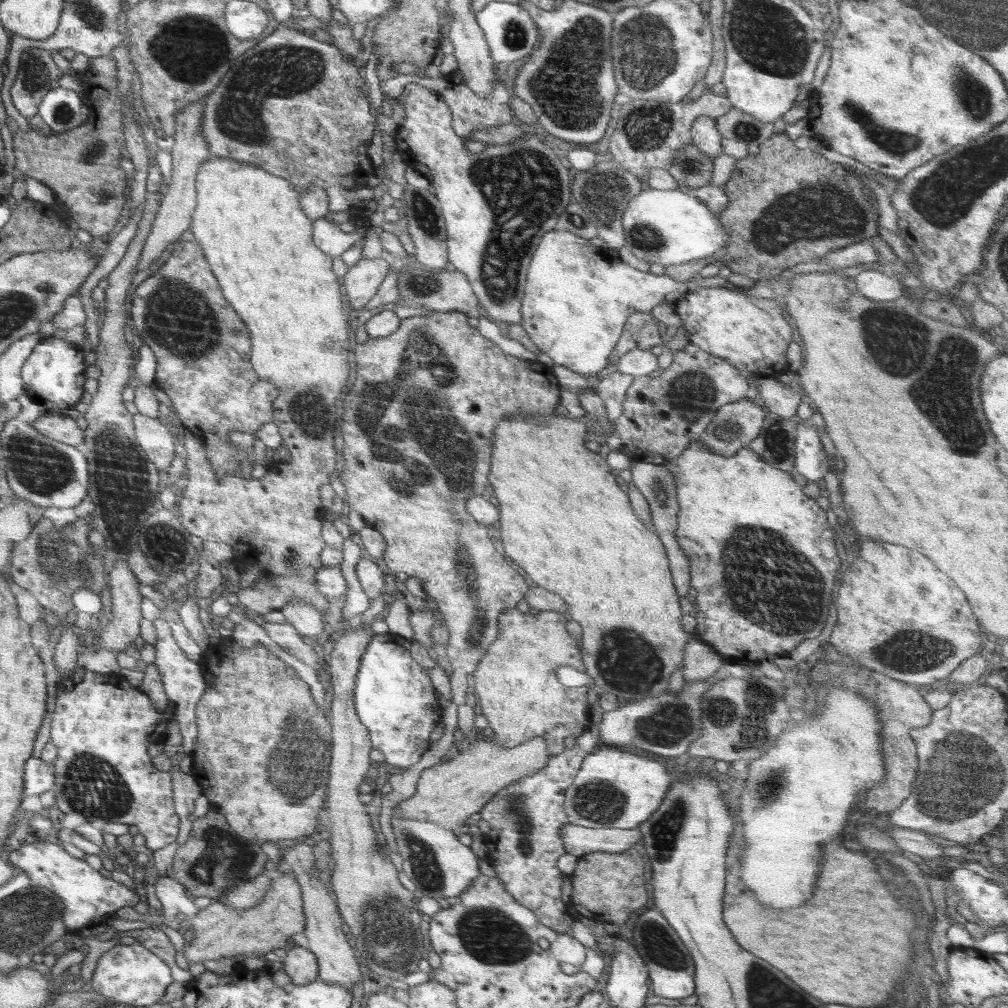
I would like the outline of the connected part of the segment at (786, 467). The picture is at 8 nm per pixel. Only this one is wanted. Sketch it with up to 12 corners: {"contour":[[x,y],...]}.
{"contour":[[766,410],[747,447],[766,464],[795,469],[794,418]]}

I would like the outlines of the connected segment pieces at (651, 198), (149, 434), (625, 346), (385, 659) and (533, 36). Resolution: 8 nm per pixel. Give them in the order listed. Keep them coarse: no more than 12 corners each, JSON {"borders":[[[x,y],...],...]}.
{"borders":[[[644,187],[622,215],[625,246],[651,264],[709,258],[729,236],[683,190]],[[133,415],[137,441],[158,471],[168,469],[176,438],[158,418]],[[636,311],[625,322],[614,353],[663,345],[651,311]],[[374,633],[355,709],[371,747],[420,762],[442,714],[407,638]],[[491,1],[476,23],[495,64],[531,55],[540,39],[519,5]]]}

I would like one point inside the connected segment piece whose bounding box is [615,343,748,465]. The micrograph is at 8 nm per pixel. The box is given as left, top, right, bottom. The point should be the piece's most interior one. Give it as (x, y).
(663, 415)

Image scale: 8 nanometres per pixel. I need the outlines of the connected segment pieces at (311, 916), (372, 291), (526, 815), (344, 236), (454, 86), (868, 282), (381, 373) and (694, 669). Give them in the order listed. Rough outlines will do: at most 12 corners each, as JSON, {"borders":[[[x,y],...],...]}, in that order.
{"borders":[[[312,847],[281,852],[301,888],[318,979],[351,992],[361,965]],[[362,258],[344,277],[354,310],[364,309],[394,262]],[[574,746],[479,811],[497,877],[544,926],[572,935],[560,898],[565,792],[600,746]],[[312,220],[314,244],[334,259],[367,230],[344,233],[338,224]],[[496,71],[480,98],[461,79],[441,92],[452,129],[478,129],[512,123],[512,98]],[[876,267],[853,274],[858,292],[875,301],[904,296],[900,281]],[[458,311],[354,348],[348,505],[449,630],[452,699],[531,583],[466,513],[552,368]],[[712,645],[683,650],[685,684],[710,678],[725,659]]]}

